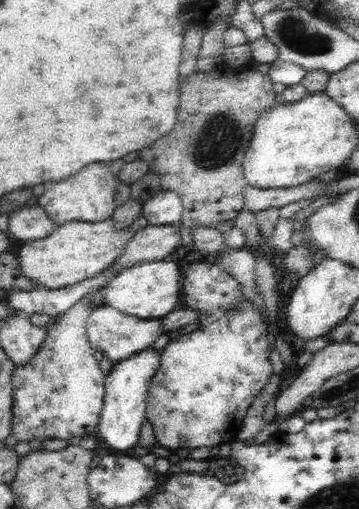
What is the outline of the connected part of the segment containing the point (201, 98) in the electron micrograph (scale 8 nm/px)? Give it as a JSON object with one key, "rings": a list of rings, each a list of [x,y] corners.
{"rings":[[[252,62],[246,65],[230,67],[227,64],[217,66],[210,71],[193,71],[179,80],[181,100],[177,106],[177,122],[169,134],[145,146],[138,152],[139,159],[147,162],[149,171],[157,173],[161,179],[163,191],[173,190],[179,194],[184,206],[183,218],[180,224],[187,228],[216,228],[219,222],[234,220],[237,213],[244,208],[243,160],[253,138],[253,126],[263,110],[276,104],[273,81]]]}

